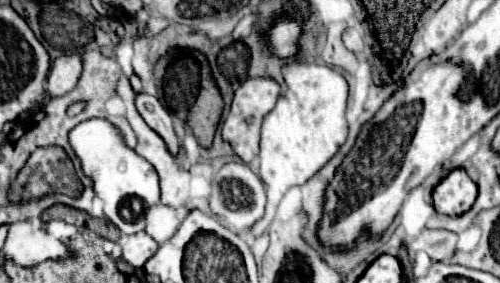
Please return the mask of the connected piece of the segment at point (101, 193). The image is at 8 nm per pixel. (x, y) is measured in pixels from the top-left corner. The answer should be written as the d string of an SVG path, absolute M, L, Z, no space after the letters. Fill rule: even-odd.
M87 119L69 131L69 143L81 161L85 177L91 179L95 197L103 201L103 217L121 233L133 235L145 229L145 213L159 203L159 177L147 159L137 155L123 139L121 131L107 119ZM133 201L141 201L141 211L133 209Z

